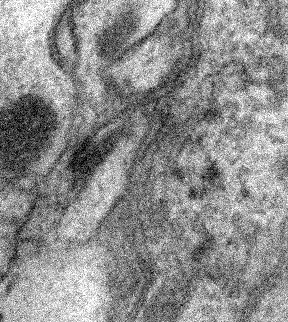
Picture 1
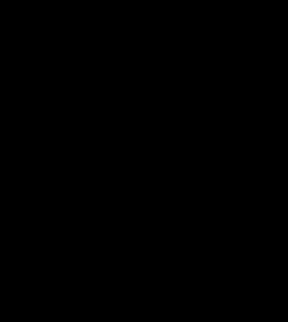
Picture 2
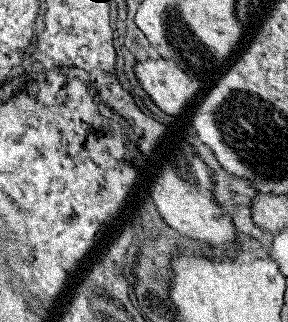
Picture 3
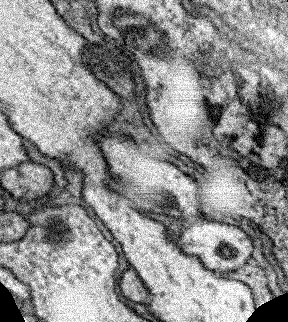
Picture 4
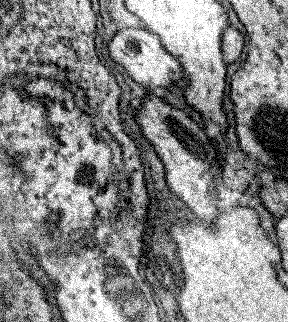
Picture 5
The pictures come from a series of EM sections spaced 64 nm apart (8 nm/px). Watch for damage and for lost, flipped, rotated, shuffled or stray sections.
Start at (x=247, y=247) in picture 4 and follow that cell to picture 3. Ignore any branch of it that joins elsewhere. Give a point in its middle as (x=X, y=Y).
(x=171, y=89)

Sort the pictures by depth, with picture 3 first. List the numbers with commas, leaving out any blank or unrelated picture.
3, 1, 5, 4

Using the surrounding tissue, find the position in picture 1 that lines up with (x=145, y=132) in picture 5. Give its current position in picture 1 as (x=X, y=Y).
(x=153, y=135)

